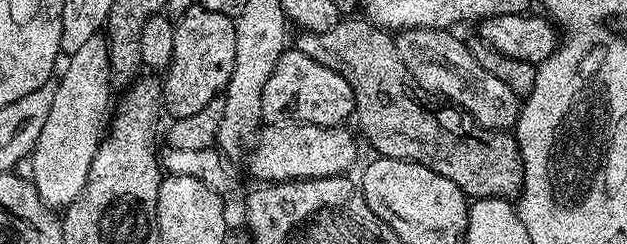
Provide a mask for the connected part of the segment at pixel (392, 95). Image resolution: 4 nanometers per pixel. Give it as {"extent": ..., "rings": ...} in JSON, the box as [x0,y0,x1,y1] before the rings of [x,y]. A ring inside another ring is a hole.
{"extent":[294,18,524,200],"rings":[[[341,18],[334,30],[301,31],[296,44],[294,40],[294,48],[295,51],[306,54],[306,58],[314,58],[314,62],[346,78],[356,103],[354,120],[360,123],[365,138],[372,143],[372,148],[376,151],[373,153],[391,160],[409,160],[426,166],[442,174],[442,178],[450,178],[450,182],[454,182],[454,186],[462,189],[464,195],[469,198],[481,200],[487,196],[519,197],[520,188],[524,185],[524,167],[515,135],[504,130],[483,128],[475,120],[465,119],[463,115],[451,116],[448,112],[440,112],[435,116],[430,109],[423,108],[416,101],[417,89],[414,87],[411,74],[406,70],[406,62],[402,62],[398,54],[395,39],[385,29],[373,26],[367,19],[352,19],[356,18]]]}

